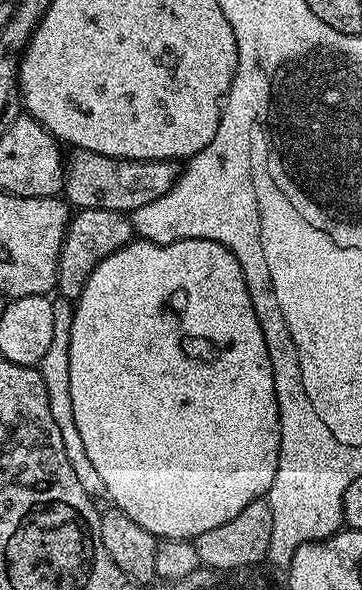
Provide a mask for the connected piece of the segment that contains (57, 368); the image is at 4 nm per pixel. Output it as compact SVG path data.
M59 301L53 307L53 339L48 352L38 365L40 373L49 393L49 405L53 409L53 421L57 421L57 429L61 429L61 441L65 441L65 453L73 465L73 473L77 473L77 481L81 481L81 489L92 497L104 494L101 476L93 469L93 461L89 461L89 453L85 453L85 445L81 441L81 432L77 430L77 421L73 421L73 400L69 397L69 329L71 328L70 302Z

